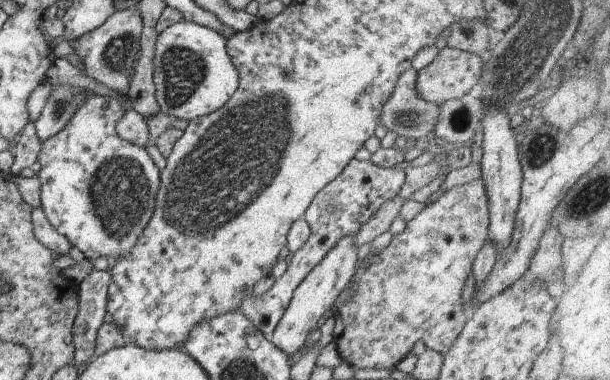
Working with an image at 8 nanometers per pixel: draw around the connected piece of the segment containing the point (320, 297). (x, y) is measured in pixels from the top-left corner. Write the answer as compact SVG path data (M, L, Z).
M355 233L342 236L325 254L324 257L311 269L311 272L300 282L292 292L290 301L284 313L276 322L269 337L270 341L286 355L294 355L296 351L306 345L306 335L316 329L321 323L321 318L338 293L347 287L355 268L358 266L356 257Z

